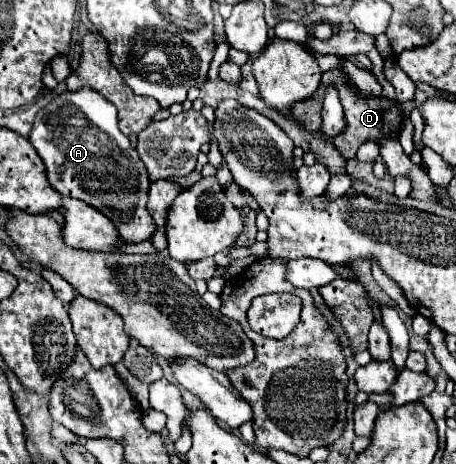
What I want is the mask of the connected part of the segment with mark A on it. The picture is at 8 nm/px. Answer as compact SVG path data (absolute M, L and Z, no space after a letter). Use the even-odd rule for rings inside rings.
M81 88L77 92L63 92L51 104L41 108L33 120L33 130L29 142L41 156L47 172L49 184L61 194L69 198L83 200L97 210L101 210L109 220L113 220L117 232L121 234L121 242L139 244L151 240L157 226L147 212L147 192L149 192L149 176L147 168L141 162L137 150L131 146L129 138L117 126L117 108L109 104L99 92L91 88Z

